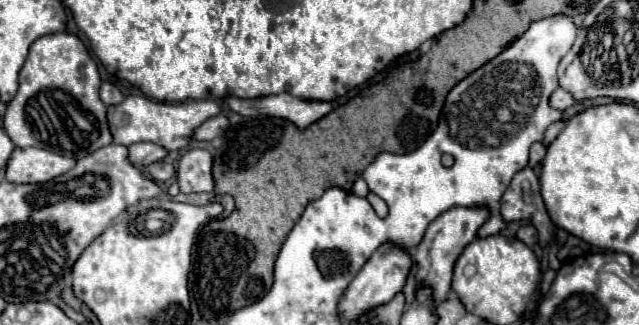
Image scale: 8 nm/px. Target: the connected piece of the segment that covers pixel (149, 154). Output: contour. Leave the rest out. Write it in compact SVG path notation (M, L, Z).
M135 143L129 147L129 159L137 167L145 167L145 165L163 161L167 155L169 155L169 151L155 143Z

